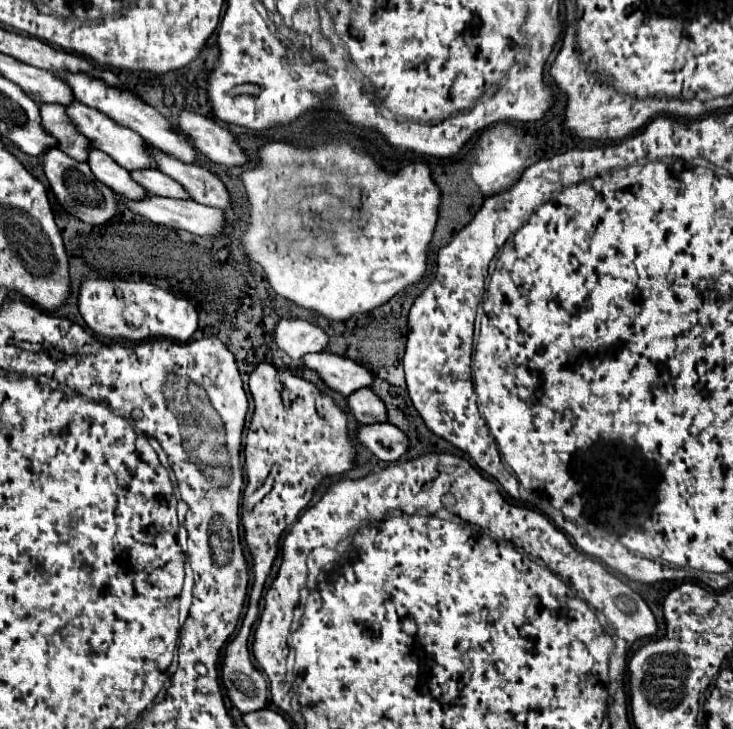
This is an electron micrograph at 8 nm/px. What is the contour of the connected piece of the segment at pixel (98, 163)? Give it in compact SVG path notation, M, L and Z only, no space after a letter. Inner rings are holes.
M97 149L89 151L89 167L101 183L111 187L117 195L121 195L127 201L141 201L151 195L137 181L131 179L129 171L125 171L121 165L117 165L103 151L97 151Z

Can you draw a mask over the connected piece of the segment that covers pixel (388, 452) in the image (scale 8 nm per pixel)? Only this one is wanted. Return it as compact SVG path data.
M375 423L375 425L361 425L357 431L357 439L381 461L393 463L399 461L401 455L409 449L409 439L399 427L391 423Z

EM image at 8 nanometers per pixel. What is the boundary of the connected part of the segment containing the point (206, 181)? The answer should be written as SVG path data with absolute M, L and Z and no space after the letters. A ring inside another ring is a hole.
M149 147L149 151L153 151L153 155L157 155L157 163L159 163L159 169L177 179L193 197L193 201L201 203L201 205L209 205L209 207L219 207L223 211L231 209L231 195L225 187L225 183L213 175L211 171L199 167L199 165L187 165L187 163L181 163L177 159L171 159L169 155L165 153L159 153L155 149Z

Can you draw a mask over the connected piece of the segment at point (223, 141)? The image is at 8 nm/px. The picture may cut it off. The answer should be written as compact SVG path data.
M181 111L179 129L189 135L195 149L205 153L213 163L225 167L241 167L249 161L249 155L237 145L235 135L213 119L191 111Z

